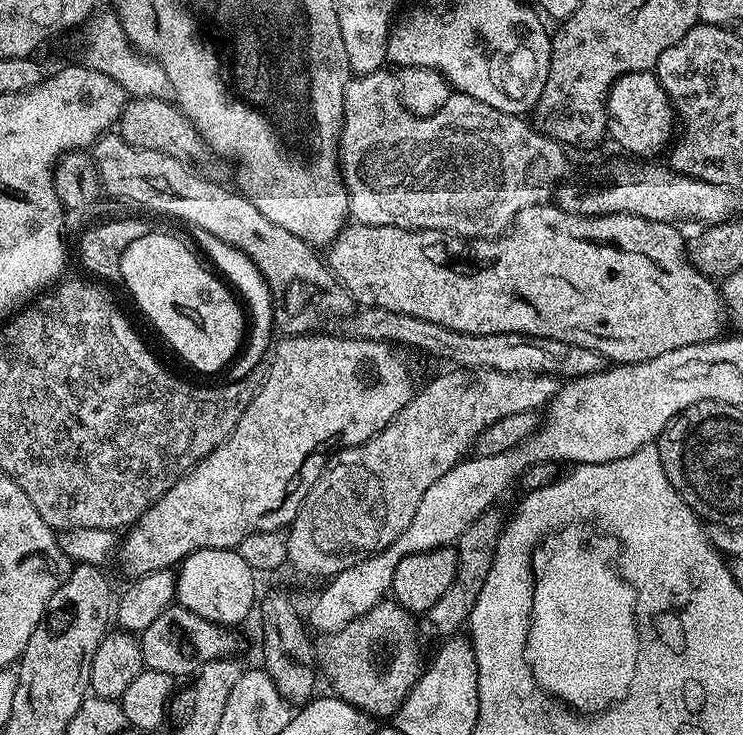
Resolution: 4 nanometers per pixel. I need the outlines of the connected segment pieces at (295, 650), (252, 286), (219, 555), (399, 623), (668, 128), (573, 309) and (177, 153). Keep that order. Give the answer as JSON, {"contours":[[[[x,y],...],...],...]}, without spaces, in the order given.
{"contours":[[[[268,592],[265,594],[265,596],[263,593],[263,595],[261,595],[258,600],[258,614],[259,614],[259,610],[260,610],[260,620],[262,623],[264,623],[264,664],[263,664],[263,667],[270,674],[270,678],[274,682],[274,686],[278,686],[278,690],[282,693],[282,695],[284,695],[284,697],[286,697],[286,699],[288,699],[288,701],[290,701],[293,705],[303,706],[303,705],[307,704],[307,702],[309,702],[309,700],[310,700],[310,694],[308,694],[308,691],[311,690],[312,684],[310,681],[308,681],[308,679],[311,678],[312,672],[310,669],[307,668],[306,665],[304,665],[304,664],[291,664],[291,662],[288,660],[304,660],[307,658],[308,647],[310,647],[312,644],[311,638],[308,637],[309,629],[306,627],[305,621],[302,619],[302,616],[299,616],[299,614],[296,613],[296,608],[294,605],[292,605],[291,598],[288,597],[287,594],[284,592]]],[[[192,228],[190,234],[196,239],[197,245],[195,244],[195,247],[202,253],[203,259],[223,277],[228,287],[239,297],[246,309],[246,339],[236,359],[232,361],[226,372],[229,381],[244,380],[246,374],[250,374],[250,370],[254,370],[254,366],[265,363],[266,357],[274,344],[274,335],[272,336],[272,328],[274,332],[272,295],[266,286],[266,282],[260,276],[260,271],[234,246],[222,242],[222,238],[214,238],[214,234],[210,234],[201,228]]],[[[207,548],[194,551],[181,561],[176,575],[177,603],[199,617],[215,624],[237,626],[254,610],[256,592],[256,574],[243,561],[240,552],[231,548]]],[[[381,602],[351,620],[342,630],[327,633],[320,648],[320,664],[332,683],[331,691],[373,718],[395,717],[422,671],[416,620],[403,605]]],[[[655,71],[628,72],[612,83],[612,89],[608,91],[607,135],[616,139],[618,147],[628,151],[625,153],[636,158],[655,157],[652,155],[655,154],[656,148],[669,143],[668,135],[672,132],[672,120],[674,124],[672,102],[668,99],[664,87],[660,85]]],[[[555,203],[535,204],[526,210],[522,210],[516,215],[515,221],[511,228],[504,233],[503,236],[498,236],[490,240],[470,240],[452,235],[448,230],[437,230],[435,228],[395,228],[394,226],[370,226],[369,224],[353,223],[351,226],[346,226],[332,240],[332,243],[326,248],[326,263],[328,271],[336,277],[336,283],[345,293],[348,292],[357,300],[357,305],[366,308],[385,308],[391,312],[401,312],[402,314],[410,314],[417,316],[423,320],[429,320],[435,324],[441,324],[444,328],[449,328],[452,332],[465,332],[466,334],[502,334],[503,332],[518,332],[521,336],[545,336],[546,338],[554,338],[562,342],[570,342],[574,346],[586,346],[586,350],[594,350],[598,354],[605,356],[613,365],[619,366],[622,364],[641,364],[650,358],[658,358],[662,354],[670,354],[670,350],[682,350],[682,346],[694,346],[695,344],[705,344],[711,340],[717,339],[721,335],[720,332],[726,324],[726,309],[724,299],[721,296],[721,289],[718,287],[717,281],[710,276],[703,276],[702,273],[692,265],[689,253],[686,251],[686,240],[680,237],[681,229],[675,224],[667,224],[666,222],[650,222],[641,216],[634,214],[610,214],[609,216],[579,216],[576,212],[567,212],[562,210]]],[[[141,96],[129,99],[120,112],[118,135],[130,146],[170,154],[170,158],[178,158],[178,162],[189,166],[204,164],[207,162],[208,156],[210,157],[208,145],[198,135],[191,121],[185,119],[179,107],[167,99],[159,100],[158,98],[142,98]]]]}

